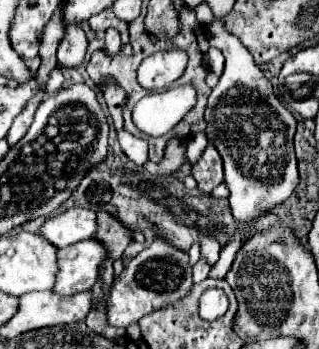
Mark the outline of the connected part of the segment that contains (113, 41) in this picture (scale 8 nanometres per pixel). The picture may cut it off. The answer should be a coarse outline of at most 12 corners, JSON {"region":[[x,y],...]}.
{"region":[[115,28],[105,32],[105,54],[115,58],[121,50],[121,38]]}

